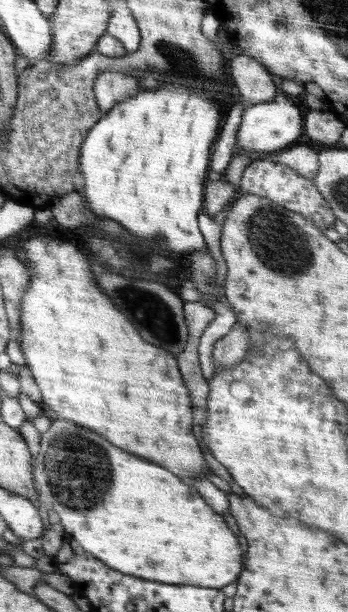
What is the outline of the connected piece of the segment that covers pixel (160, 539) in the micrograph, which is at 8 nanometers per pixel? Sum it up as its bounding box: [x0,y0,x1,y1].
[32,418,242,589]

